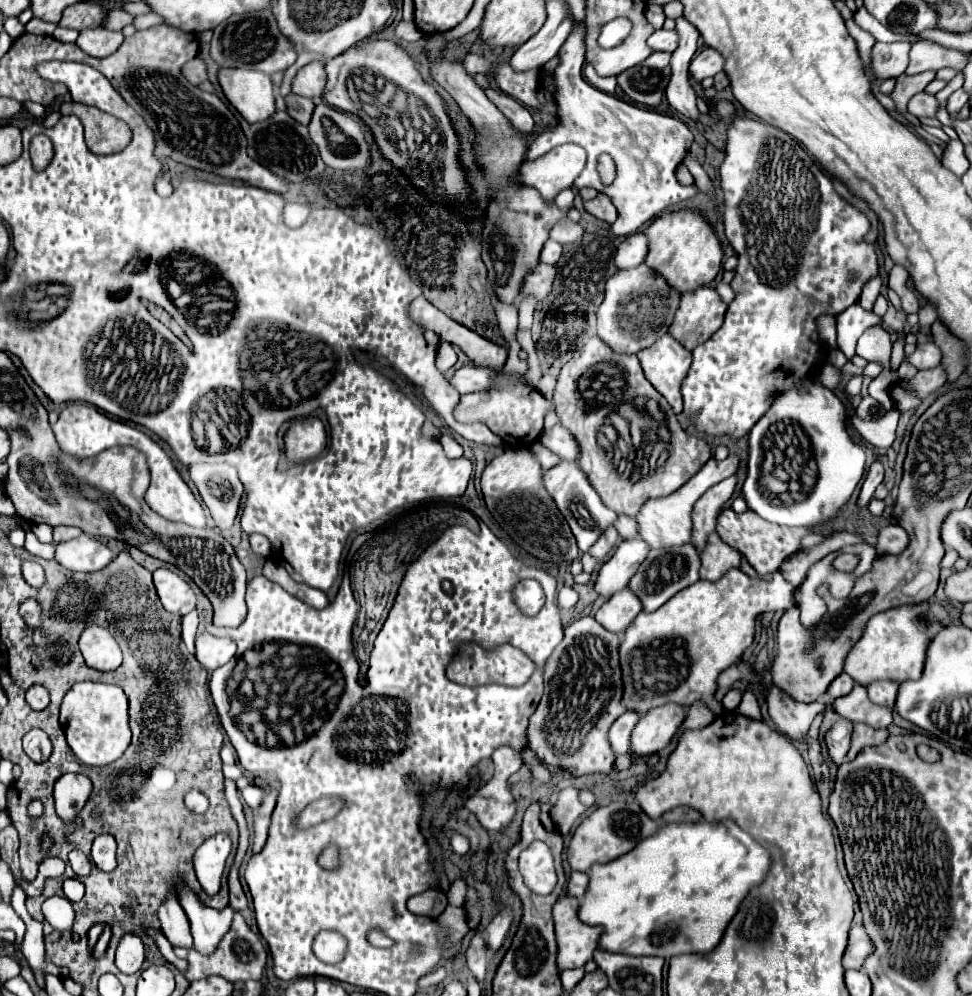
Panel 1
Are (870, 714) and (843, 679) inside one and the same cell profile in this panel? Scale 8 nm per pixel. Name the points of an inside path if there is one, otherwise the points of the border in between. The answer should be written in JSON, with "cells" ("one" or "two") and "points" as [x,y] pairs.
{"cells":"two","points":[[831,702],[833,702],[836,698],[846,696],[846,694],[849,694],[852,691],[852,688],[854,688],[855,683]]}

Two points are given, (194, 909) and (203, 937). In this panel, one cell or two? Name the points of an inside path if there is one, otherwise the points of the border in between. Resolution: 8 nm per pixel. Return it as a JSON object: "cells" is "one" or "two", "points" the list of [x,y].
{"cells":"one","points":[[199,924]]}

